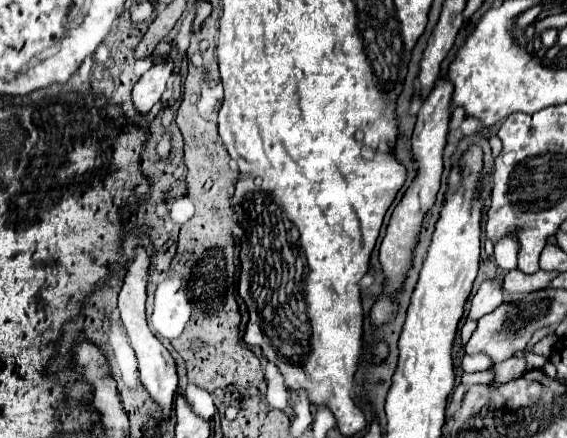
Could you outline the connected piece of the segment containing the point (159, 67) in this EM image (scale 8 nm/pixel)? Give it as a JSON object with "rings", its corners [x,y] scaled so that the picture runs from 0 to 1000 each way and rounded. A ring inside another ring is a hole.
{"rings":[[[305,135],[277,139],[235,199],[235,240],[245,258],[263,258],[263,249],[284,226],[295,203],[295,185],[305,162]]]}

